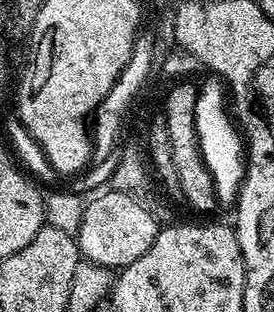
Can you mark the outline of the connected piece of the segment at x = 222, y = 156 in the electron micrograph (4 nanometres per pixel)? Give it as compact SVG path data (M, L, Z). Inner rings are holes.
M207 79L211 80L207 80L204 84L200 83L198 85L197 134L199 135L199 149L203 155L205 166L209 170L209 174L213 174L213 186L217 190L219 204L223 206L228 204L228 206L231 206L238 201L239 187L243 185L245 144L241 139L241 132L237 127L236 121L233 119L233 116L233 121L231 121L231 116L227 113L229 100L225 95L225 85L222 79ZM223 92L225 97L223 97Z

